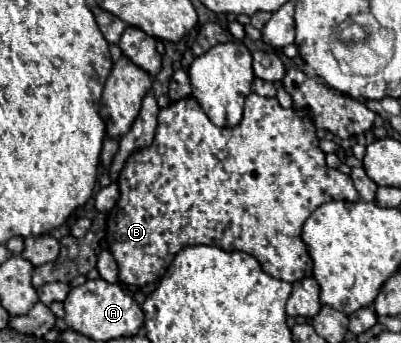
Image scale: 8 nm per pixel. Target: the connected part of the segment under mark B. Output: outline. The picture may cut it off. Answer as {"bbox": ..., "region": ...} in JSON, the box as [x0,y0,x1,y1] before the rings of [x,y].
{"bbox":[106,94,360,286],"region":[[[250,94],[244,102],[244,116],[240,120],[238,126],[234,128],[216,128],[210,118],[204,114],[204,110],[198,106],[198,102],[190,96],[190,98],[182,98],[178,102],[170,102],[170,106],[160,110],[158,116],[158,128],[154,134],[154,140],[150,146],[140,148],[136,152],[130,154],[130,158],[126,160],[120,178],[118,178],[118,186],[120,186],[120,198],[116,202],[116,206],[108,212],[108,230],[106,230],[106,242],[108,242],[108,250],[114,254],[118,268],[120,268],[120,282],[124,284],[134,284],[134,286],[144,286],[150,282],[158,282],[168,266],[172,264],[174,256],[186,248],[186,246],[194,246],[194,244],[210,244],[210,246],[218,246],[222,250],[240,250],[246,252],[250,256],[254,256],[262,270],[266,274],[270,274],[272,278],[284,280],[284,282],[298,282],[304,278],[312,276],[312,258],[308,254],[308,248],[302,242],[302,226],[306,222],[306,218],[324,202],[332,202],[332,200],[346,200],[346,202],[358,202],[360,196],[352,184],[352,180],[342,174],[340,170],[334,170],[326,164],[324,160],[324,152],[318,146],[318,138],[316,138],[316,128],[314,122],[310,122],[310,118],[302,112],[302,110],[294,110],[288,108],[284,110],[276,98],[262,98],[258,94]]]}

